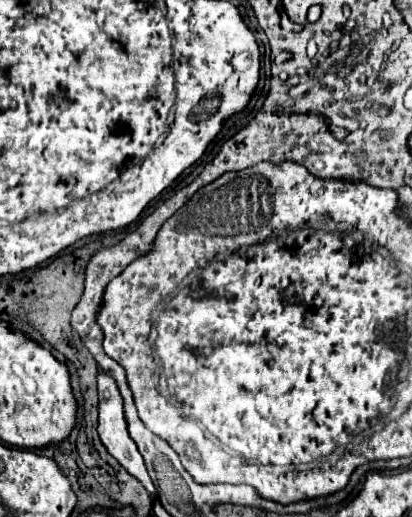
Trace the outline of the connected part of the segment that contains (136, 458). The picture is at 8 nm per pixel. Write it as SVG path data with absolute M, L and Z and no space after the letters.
M98 368L98 394L100 394L100 406L98 406L98 434L100 434L100 440L102 444L108 448L108 452L136 478L142 482L142 486L152 494L156 496L156 488L146 472L146 466L144 466L144 460L142 460L142 454L138 452L138 448L134 448L134 440L130 440L128 436L128 430L126 430L126 420L124 420L124 412L122 412L122 396L118 392L118 386L114 384L114 378L112 376L106 376L106 372L102 372L102 368Z

